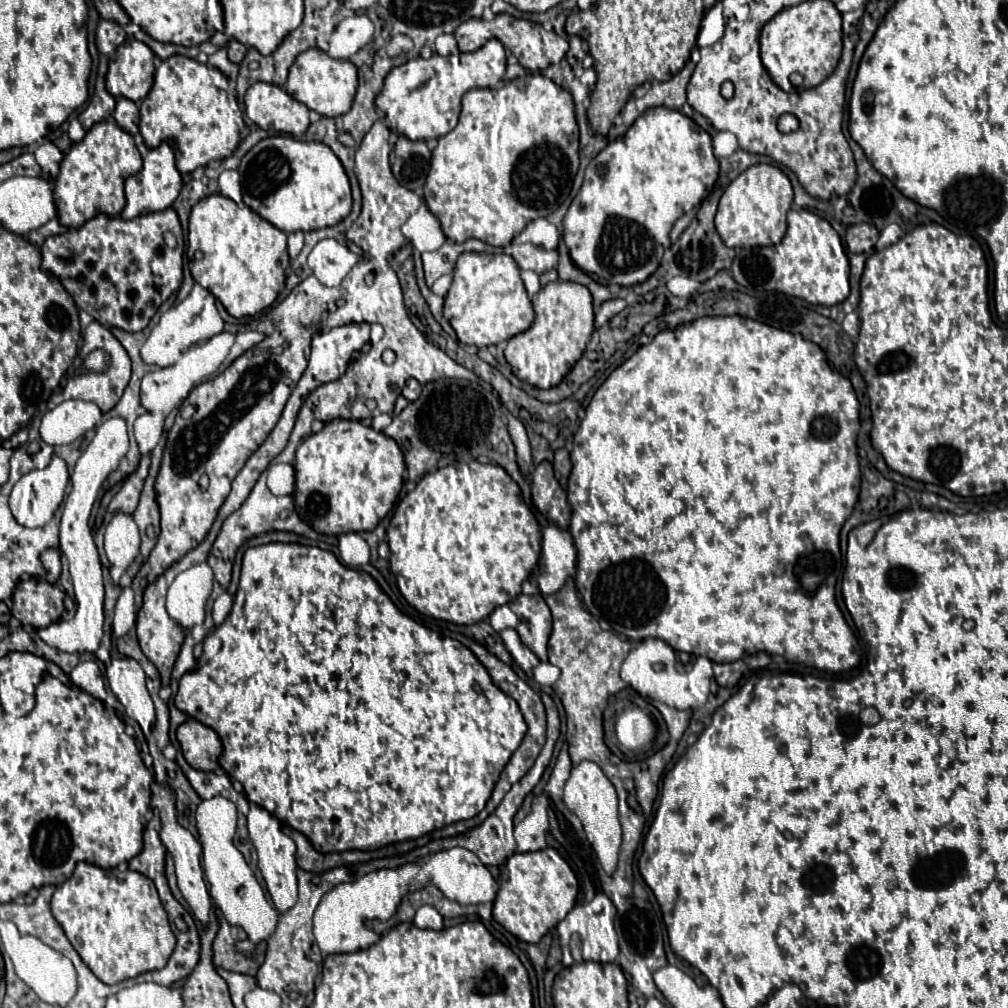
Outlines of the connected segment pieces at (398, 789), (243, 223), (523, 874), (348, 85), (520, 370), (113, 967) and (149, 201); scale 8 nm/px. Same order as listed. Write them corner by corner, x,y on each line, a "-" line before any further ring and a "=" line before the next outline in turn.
267,543
247,549
233,609
229,617
205,637
197,667
179,681
175,705
221,737
223,753
219,765
243,785
247,799
267,809
281,823
307,835
321,853
339,853
347,849
373,851
475,817
485,807
501,771
527,731
517,703
491,681
487,669
465,645
403,615
369,573
345,567
331,551
299,543
=
209,195
201,199
189,217
189,251
199,251
199,259
193,259
189,263
193,279
209,289
227,309
229,315
241,319
251,317
267,309
279,295
283,283
285,283
285,269
289,267
289,255
287,255
287,235
277,229
275,225
269,225
263,217
253,213
247,205
237,205
235,201
229,201
221,195
=
548,847
535,853
513,853
501,873
493,917
521,941
539,943
573,909
578,892
577,877
557,850
=
309,49
301,53
295,59
293,67
289,69
287,93
323,117
345,115
351,109
355,91
357,91
357,67
351,61
331,59
321,49
=
549,283
533,299
533,325
507,341
505,359
517,379
537,389
551,389
581,359
593,333
593,299
587,287
579,283
=
77,863
73,875
53,893
51,909
53,917
63,927
69,943
75,947
87,967
95,973
97,979
109,985
137,977
147,971
163,969
175,949
175,935
169,927
167,911
159,901
153,881
143,873
131,869
101,869
93,863
=
161,143
155,149
149,149
147,157
143,159
143,169
137,175
131,175
125,181
125,195
127,195
127,205
121,213
121,219
133,219
137,215
153,213
153,211
163,211
173,205
175,197
179,195
183,187
181,173
175,167
175,153
167,143

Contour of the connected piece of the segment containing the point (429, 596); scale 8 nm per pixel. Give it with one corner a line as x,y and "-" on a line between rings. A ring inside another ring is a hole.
471,461
471,463
463,463
463,465
461,463
447,465
447,467
437,469
437,473
425,475
417,483
417,487
411,493
407,493
405,499
399,501
399,505
397,505
397,509
391,517
389,529
387,529
387,543
389,543
389,549
391,549
391,557
389,557
391,571
397,579
401,595
407,599
409,605
413,605
419,613
435,617
435,619
443,619
443,621
451,621
451,623
459,623
459,625
473,625
477,621
483,621
495,609
495,603
497,603
497,607
505,605
505,603
511,603
521,593
523,581
529,579
529,575
539,565
541,529
539,529
539,523
537,523
531,507
523,501
517,483
507,475
507,471
501,465
495,465
495,463
483,465
479,461

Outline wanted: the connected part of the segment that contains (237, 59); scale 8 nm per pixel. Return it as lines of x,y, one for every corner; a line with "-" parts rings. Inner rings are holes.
231,39
229,45
227,45
227,51
229,51
229,59
233,63
241,63
245,59
245,53
247,53
247,47
243,43
239,43
237,39

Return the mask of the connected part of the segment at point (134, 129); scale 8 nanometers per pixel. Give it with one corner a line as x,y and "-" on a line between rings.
119,97
113,117
115,117
117,125
121,129
125,129
127,133
131,133
131,135
139,133
139,107
133,101
129,101
125,97

